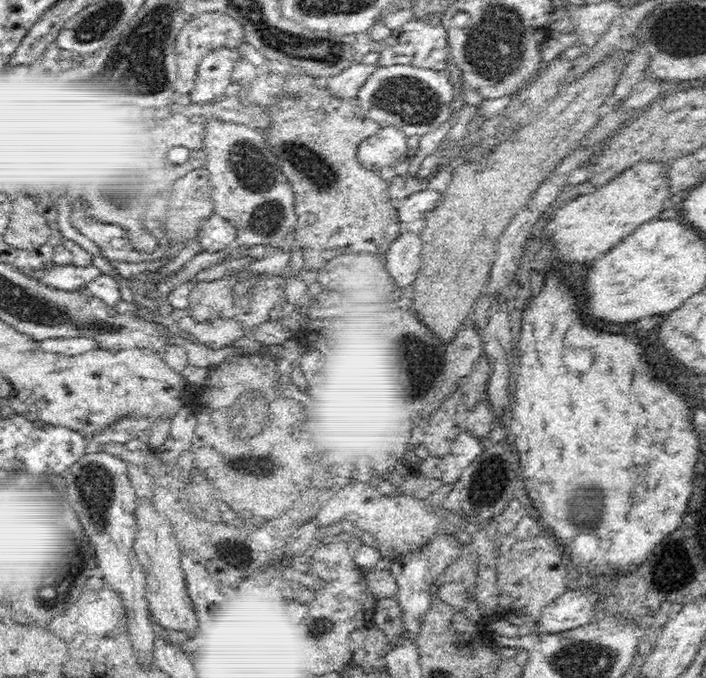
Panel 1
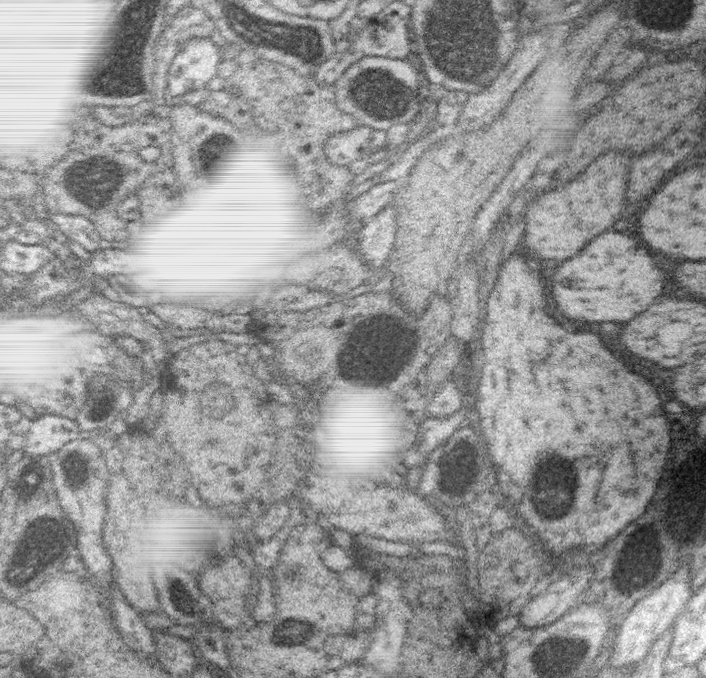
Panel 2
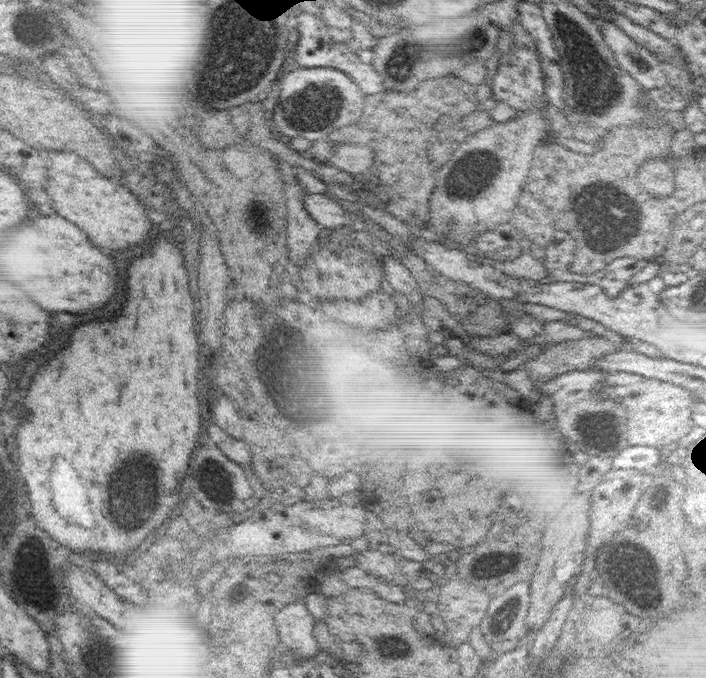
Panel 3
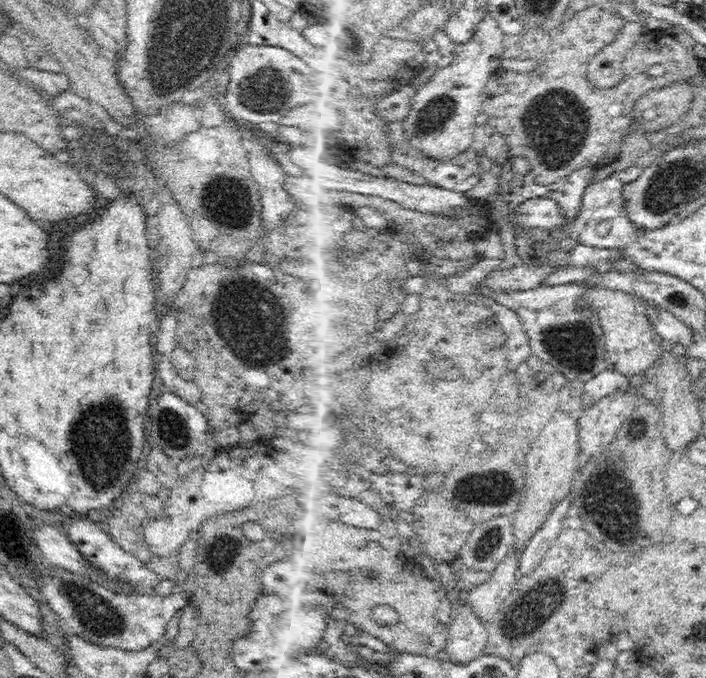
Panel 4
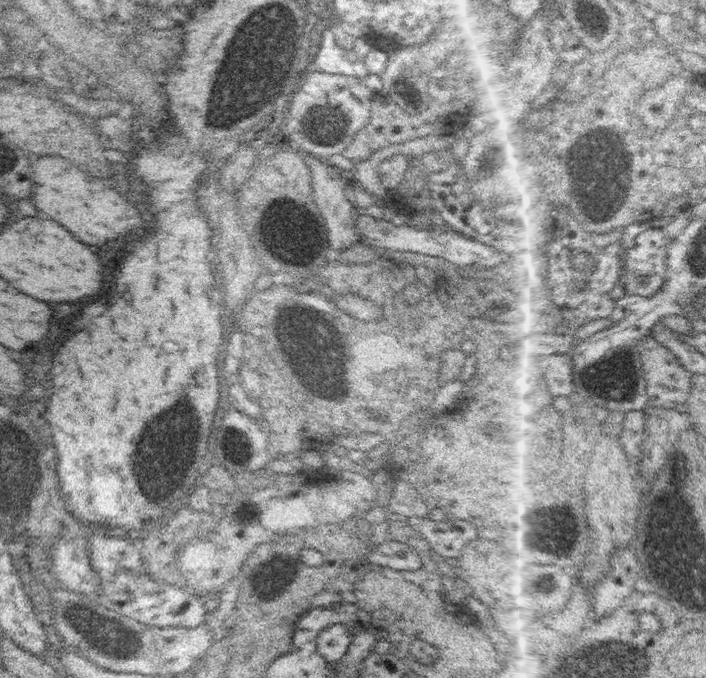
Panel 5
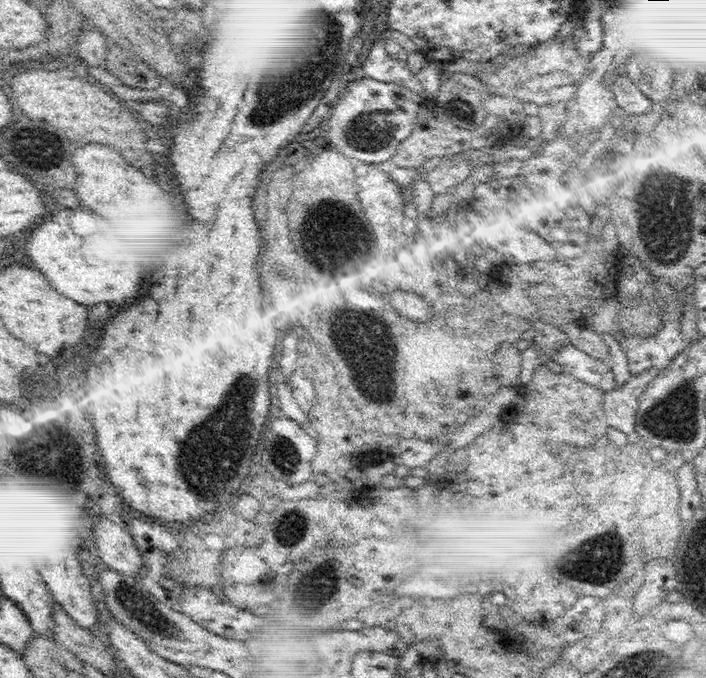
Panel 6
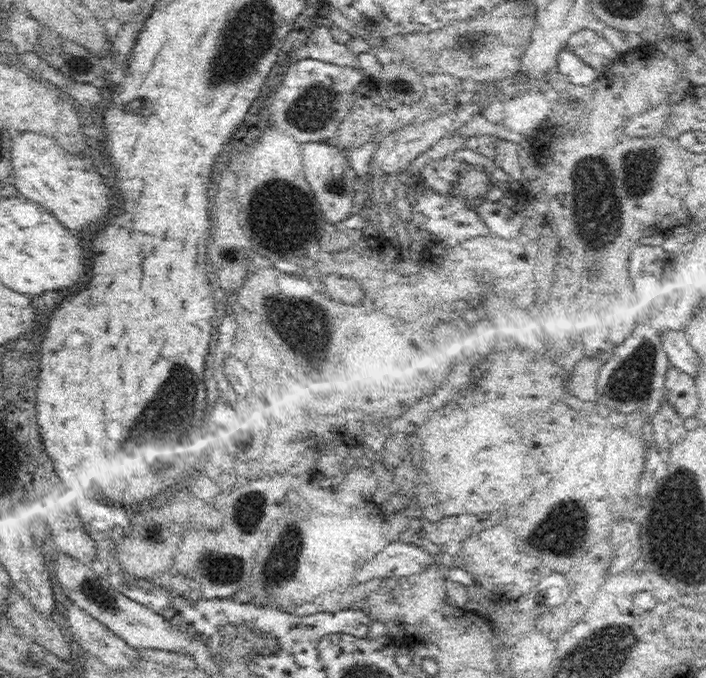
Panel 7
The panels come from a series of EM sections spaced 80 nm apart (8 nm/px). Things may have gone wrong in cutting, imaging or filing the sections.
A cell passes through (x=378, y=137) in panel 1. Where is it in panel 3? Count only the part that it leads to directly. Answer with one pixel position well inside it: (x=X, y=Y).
(x=355, y=158)

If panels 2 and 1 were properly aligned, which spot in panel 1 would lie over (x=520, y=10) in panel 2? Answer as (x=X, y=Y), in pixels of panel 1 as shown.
(x=552, y=26)

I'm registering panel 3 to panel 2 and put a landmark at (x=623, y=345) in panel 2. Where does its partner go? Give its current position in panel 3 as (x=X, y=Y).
(x=57, y=342)

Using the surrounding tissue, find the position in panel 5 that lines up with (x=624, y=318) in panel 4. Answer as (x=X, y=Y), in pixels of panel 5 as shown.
(x=660, y=359)

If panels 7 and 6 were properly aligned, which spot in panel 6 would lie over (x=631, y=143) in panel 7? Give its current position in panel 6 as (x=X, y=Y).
(x=701, y=167)

